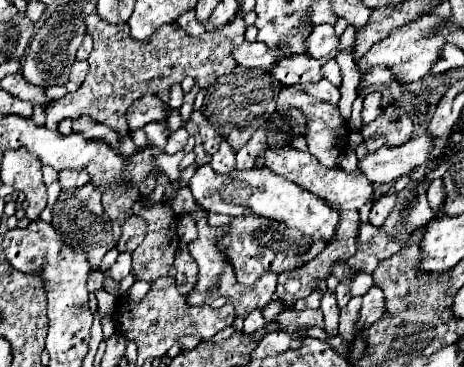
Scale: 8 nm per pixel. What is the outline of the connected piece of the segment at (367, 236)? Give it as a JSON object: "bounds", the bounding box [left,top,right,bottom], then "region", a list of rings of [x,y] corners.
{"bounds":[346,224,428,274],"region":[[[360,224],[358,252],[346,260],[350,264],[350,272],[352,274],[354,272],[372,274],[382,258],[388,258],[390,254],[398,252],[400,248],[404,248],[408,244],[418,244],[424,238],[426,228],[428,226],[422,226],[422,230],[414,230],[414,234],[410,234],[410,238],[406,242],[398,242],[396,238],[390,238],[388,234],[384,234],[382,228],[376,228],[370,224]]]}

